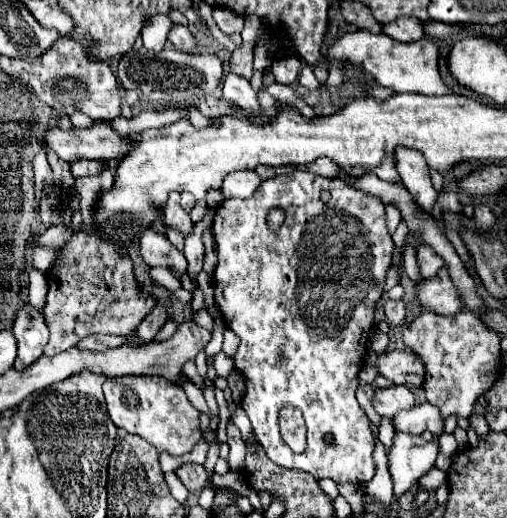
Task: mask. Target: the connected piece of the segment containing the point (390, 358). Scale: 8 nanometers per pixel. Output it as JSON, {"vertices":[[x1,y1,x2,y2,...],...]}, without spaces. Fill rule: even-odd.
{"vertices":[[369,350,367,362,379,368,379,374,391,380,393,384,411,384,415,388,423,388,425,382,425,364,419,354,409,350,393,350,375,354]]}

